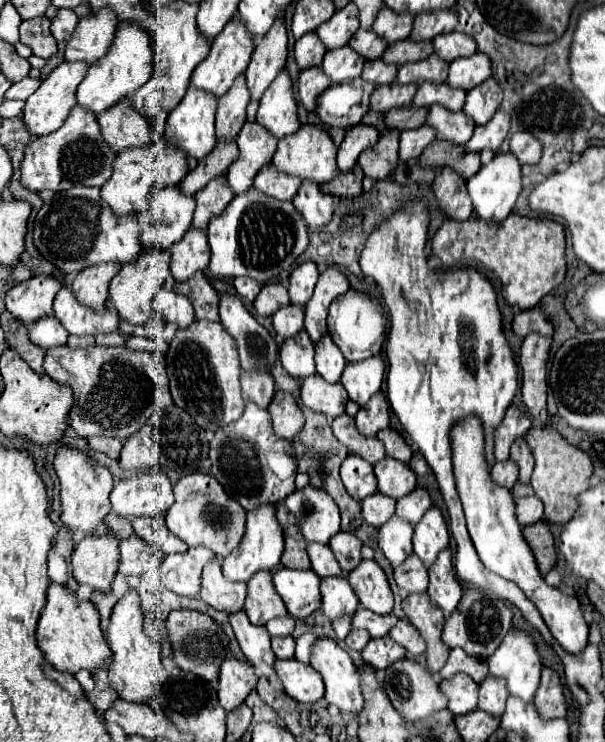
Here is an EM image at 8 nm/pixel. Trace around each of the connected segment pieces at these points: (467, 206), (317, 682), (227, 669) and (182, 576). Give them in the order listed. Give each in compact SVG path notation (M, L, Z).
M445 168L433 182L433 192L447 218L467 220L473 214L473 204L467 194L467 180L453 168Z
M297 658L275 660L275 672L283 682L285 692L297 702L317 702L325 694L323 678L311 664L303 664Z
M225 658L219 674L219 702L229 712L237 708L247 694L255 688L257 674L249 662L237 658Z
M205 546L189 548L183 554L169 554L165 558L165 564L159 570L163 586L181 596L197 598L201 570L207 564L207 560L211 558L211 554L213 552L207 550Z

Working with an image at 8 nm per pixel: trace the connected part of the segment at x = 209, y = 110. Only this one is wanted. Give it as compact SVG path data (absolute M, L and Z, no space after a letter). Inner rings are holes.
M189 86L185 98L169 112L169 120L167 120L167 128L165 128L167 140L173 146L181 148L187 156L193 156L197 160L205 158L217 144L215 112L217 112L217 98L209 92L203 92L203 90L197 90L195 86Z

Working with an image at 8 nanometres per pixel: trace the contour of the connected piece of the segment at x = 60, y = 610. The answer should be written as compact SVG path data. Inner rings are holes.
M51 582L47 590L45 612L37 624L37 646L45 660L59 672L77 674L79 670L87 670L95 674L97 670L107 668L113 656L99 622L99 612L91 602L81 602L69 588Z

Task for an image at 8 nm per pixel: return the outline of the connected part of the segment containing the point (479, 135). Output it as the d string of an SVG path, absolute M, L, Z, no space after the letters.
M497 110L487 124L475 128L471 140L465 144L467 152L481 152L483 148L499 150L499 146L509 134L509 124L511 124L511 116L503 110Z

